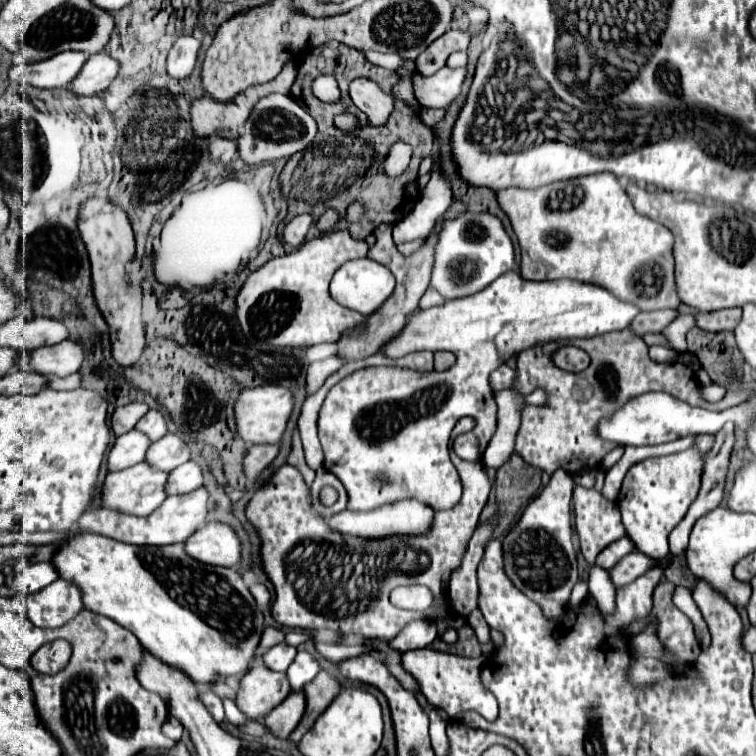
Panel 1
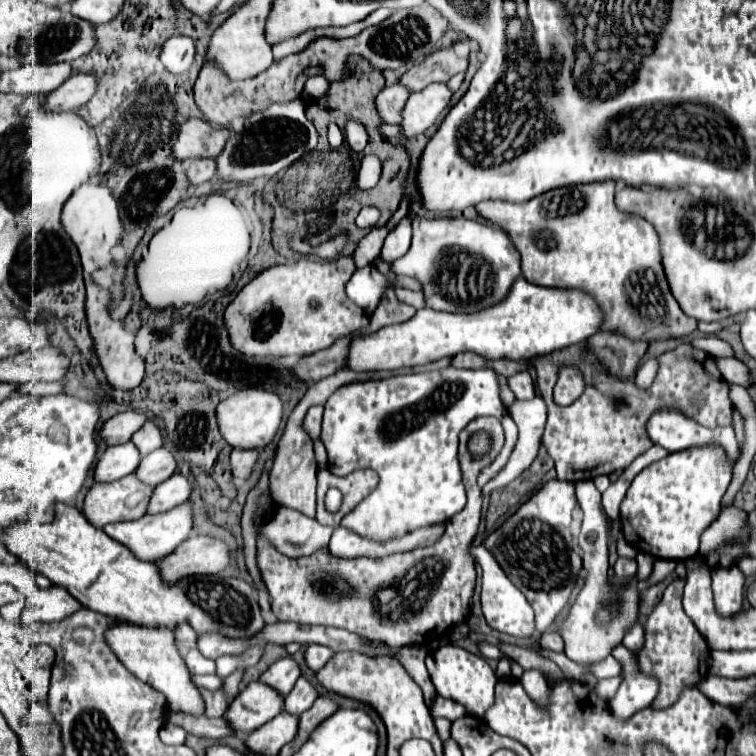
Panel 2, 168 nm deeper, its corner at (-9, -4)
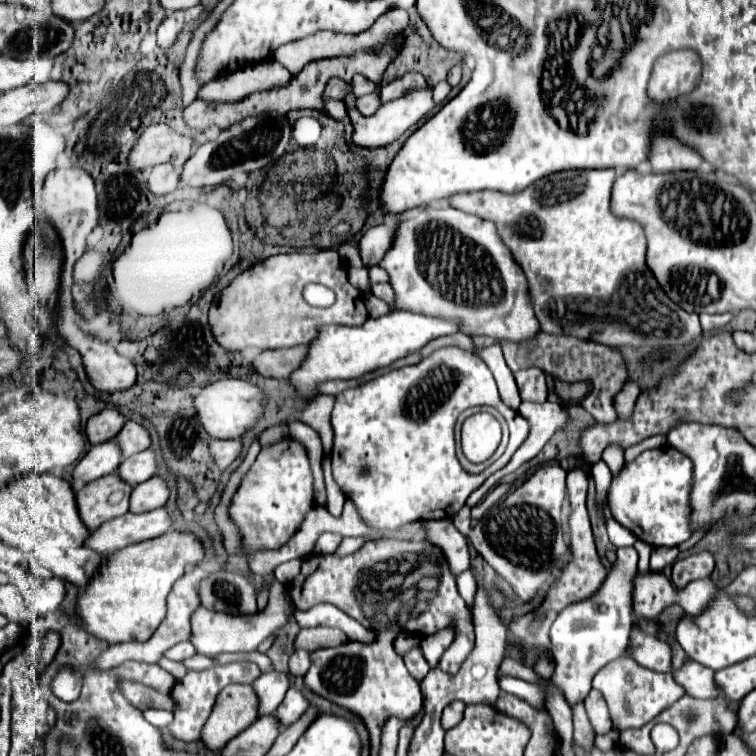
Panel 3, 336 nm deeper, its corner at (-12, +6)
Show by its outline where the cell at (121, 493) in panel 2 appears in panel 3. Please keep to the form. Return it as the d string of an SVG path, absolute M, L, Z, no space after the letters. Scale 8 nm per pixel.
M118 473L90 481L76 493L80 517L92 531L104 521L128 513L128 497L134 485L128 485Z

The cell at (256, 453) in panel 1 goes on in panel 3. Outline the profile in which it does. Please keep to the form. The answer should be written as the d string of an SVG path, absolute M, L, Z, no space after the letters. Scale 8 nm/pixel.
M212 439L210 449L212 449L212 453L214 453L212 457L214 457L214 461L218 463L218 467L220 467L220 469L226 469L228 465L232 465L232 463L240 457L240 453L242 453L242 441L238 441L238 439L234 439L234 441Z

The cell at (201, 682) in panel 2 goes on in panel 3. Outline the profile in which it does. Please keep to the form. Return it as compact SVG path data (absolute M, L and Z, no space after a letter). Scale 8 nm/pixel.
M162 658L158 665L171 673L176 680L181 679L187 673L187 669L180 662L167 660L166 658Z

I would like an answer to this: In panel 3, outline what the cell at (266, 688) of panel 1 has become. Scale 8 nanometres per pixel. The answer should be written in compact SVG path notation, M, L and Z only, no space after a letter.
M228 685L220 691L210 719L204 725L202 741L210 749L222 749L258 719L258 697L252 685Z

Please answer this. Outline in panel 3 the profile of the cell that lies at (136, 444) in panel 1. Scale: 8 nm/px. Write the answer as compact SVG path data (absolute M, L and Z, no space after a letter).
M116 439L104 441L100 445L92 445L86 455L78 461L74 469L74 479L78 483L88 483L100 479L102 475L114 473L122 463L122 453L116 445Z

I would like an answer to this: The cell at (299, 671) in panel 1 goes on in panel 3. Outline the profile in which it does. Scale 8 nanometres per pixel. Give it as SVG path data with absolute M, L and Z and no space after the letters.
M290 687L284 701L276 709L276 715L280 717L280 723L286 727L286 725L294 723L306 709L308 709L308 701L302 695L302 691L296 689L296 687Z

